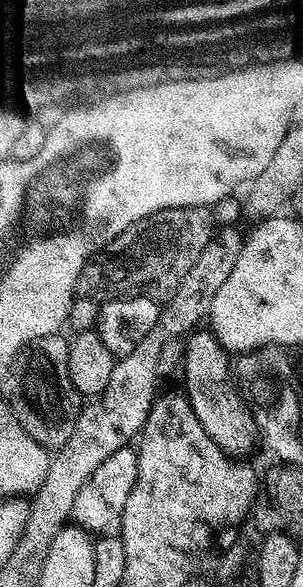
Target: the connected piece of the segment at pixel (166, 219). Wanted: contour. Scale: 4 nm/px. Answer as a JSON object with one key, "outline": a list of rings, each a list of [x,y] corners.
{"outline":[[[202,205],[162,209],[125,227],[106,249],[88,257],[77,278],[77,289],[97,302],[116,301],[119,297],[148,297],[163,303],[172,297],[197,255],[213,236],[213,218]]]}

